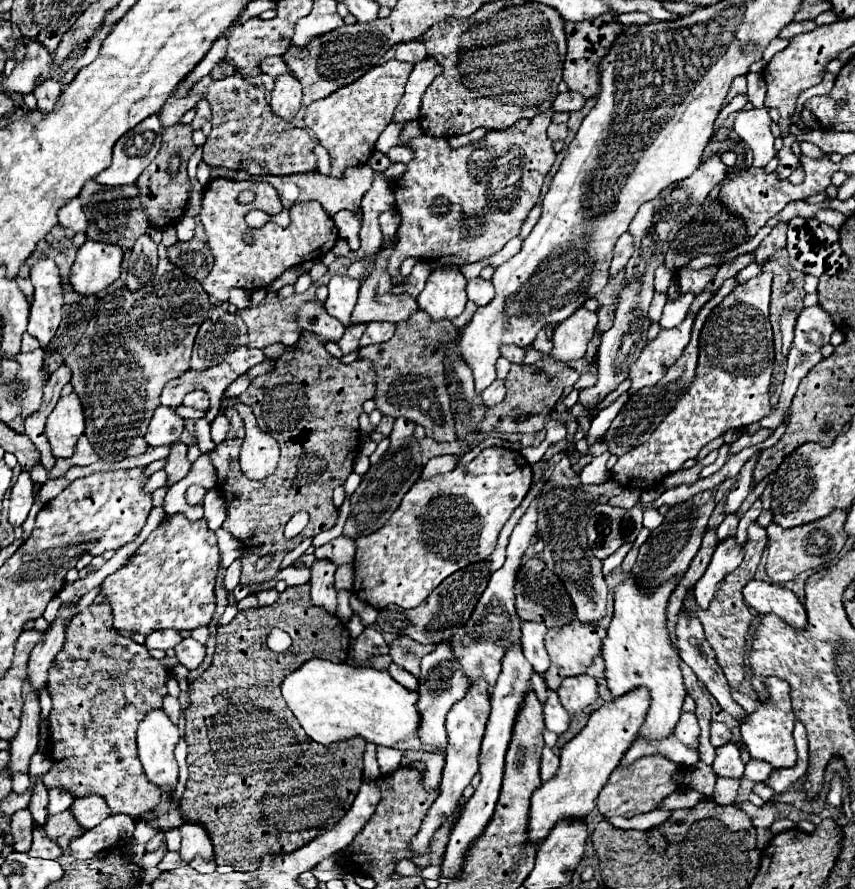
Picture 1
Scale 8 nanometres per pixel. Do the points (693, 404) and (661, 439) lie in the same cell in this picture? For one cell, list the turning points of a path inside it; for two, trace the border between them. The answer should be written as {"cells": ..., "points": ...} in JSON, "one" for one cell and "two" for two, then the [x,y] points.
{"cells":"one","points":[[676,420]]}

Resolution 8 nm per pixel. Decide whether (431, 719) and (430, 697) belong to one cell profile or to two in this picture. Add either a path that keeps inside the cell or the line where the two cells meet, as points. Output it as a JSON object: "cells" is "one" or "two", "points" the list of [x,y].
{"cells":"one","points":[[432,708]]}

